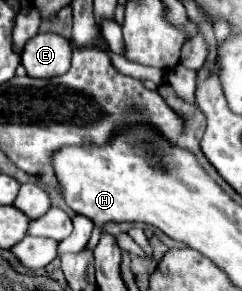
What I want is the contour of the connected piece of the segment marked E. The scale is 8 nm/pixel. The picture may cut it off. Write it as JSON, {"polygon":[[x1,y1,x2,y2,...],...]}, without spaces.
{"polygon":[[38,33,26,41,22,51,22,65,30,77,50,79,64,75,70,69,72,47,70,41,56,33]]}

